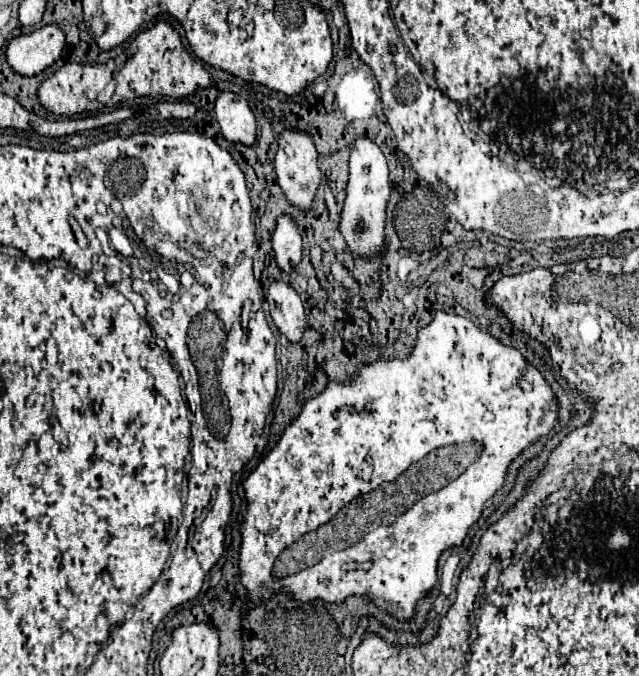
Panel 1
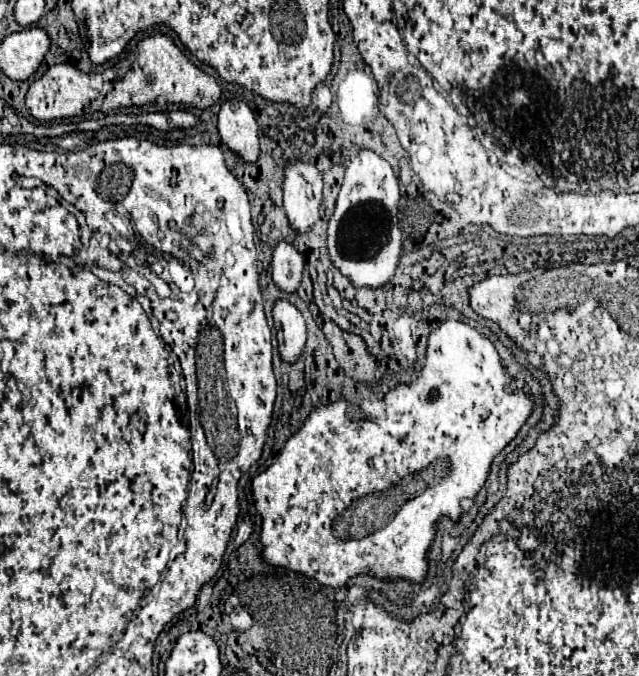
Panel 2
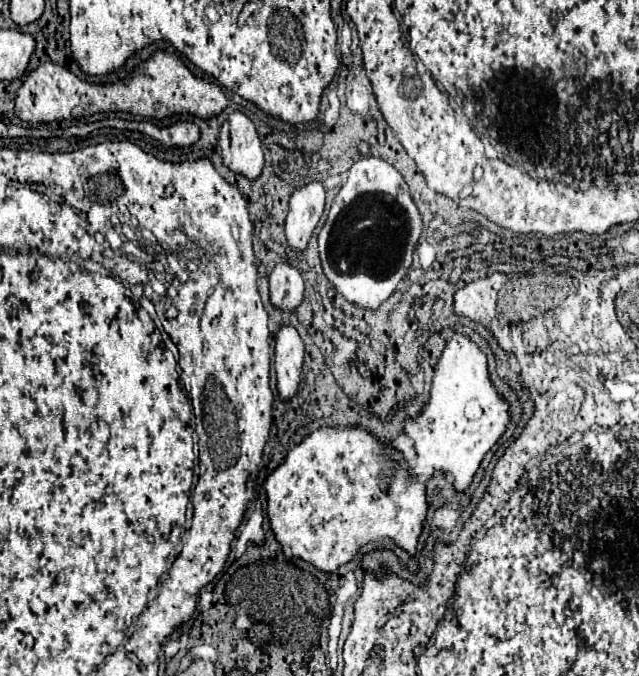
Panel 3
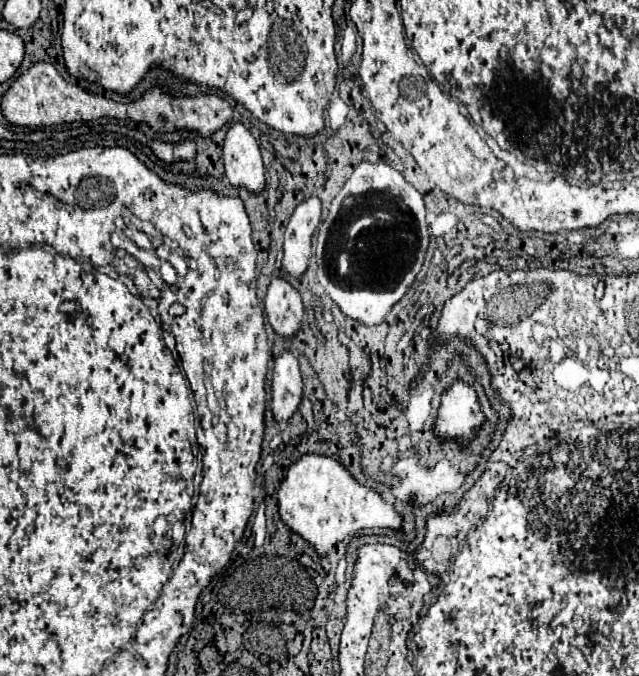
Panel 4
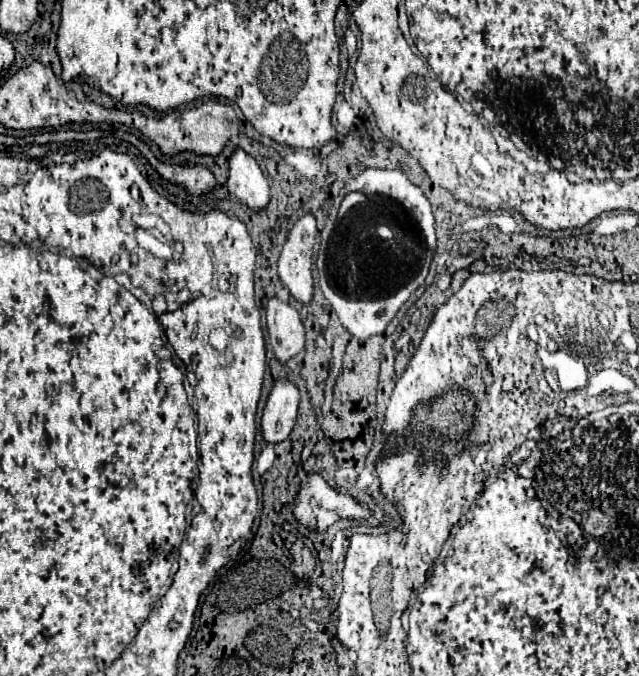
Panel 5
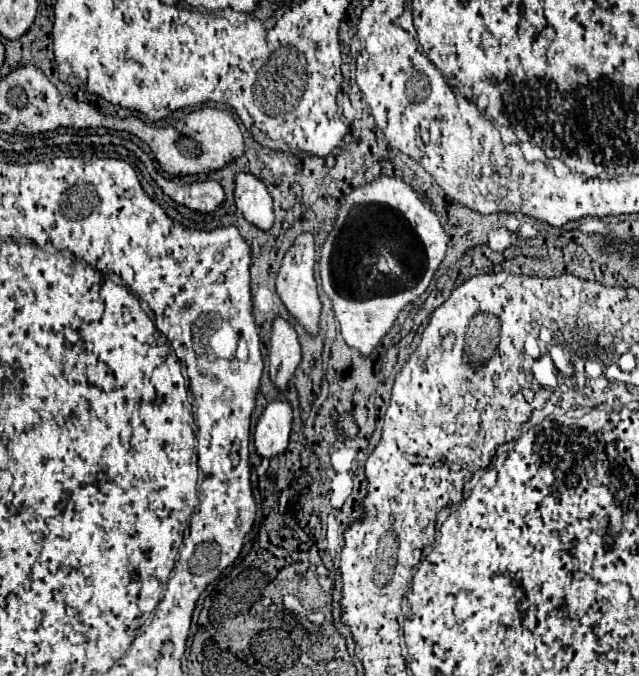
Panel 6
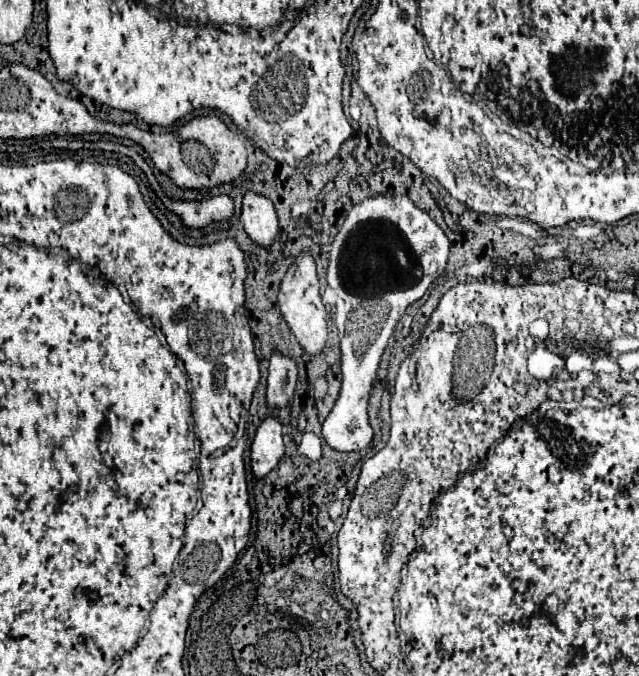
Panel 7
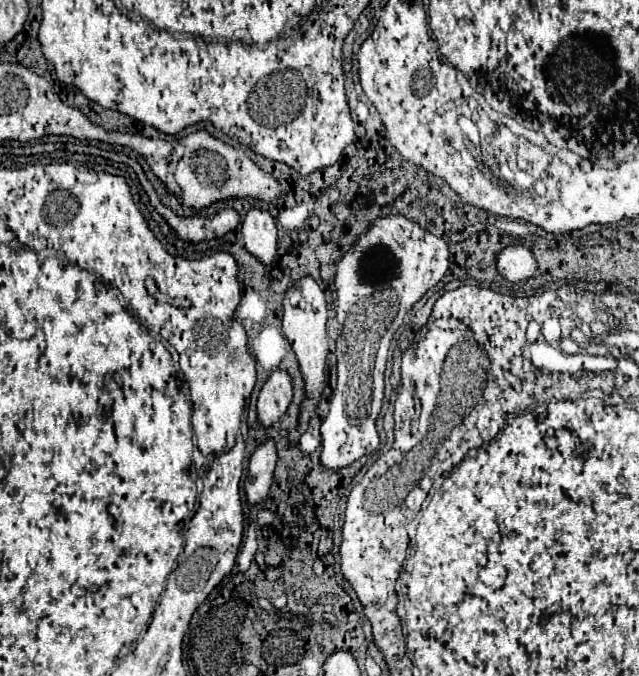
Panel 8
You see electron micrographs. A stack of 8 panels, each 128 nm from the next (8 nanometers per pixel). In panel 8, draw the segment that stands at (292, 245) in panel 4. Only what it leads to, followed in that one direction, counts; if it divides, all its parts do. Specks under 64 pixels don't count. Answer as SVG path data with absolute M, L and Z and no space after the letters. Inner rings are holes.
M304 276L298 280L296 288L288 288L284 294L284 316L282 316L282 330L284 336L290 340L292 350L296 352L304 382L306 382L306 400L302 402L300 412L300 432L306 432L308 420L316 410L316 404L320 400L322 388L324 388L324 366L328 356L328 336L326 336L326 320L328 320L328 304L324 298L324 292L316 284L312 276Z

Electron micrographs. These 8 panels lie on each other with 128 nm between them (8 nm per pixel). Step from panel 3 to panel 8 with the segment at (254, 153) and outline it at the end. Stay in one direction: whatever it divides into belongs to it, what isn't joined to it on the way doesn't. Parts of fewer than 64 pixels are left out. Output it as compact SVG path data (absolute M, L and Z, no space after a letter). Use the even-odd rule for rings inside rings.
M252 208L242 222L244 246L262 264L270 264L276 256L276 224L268 210Z

